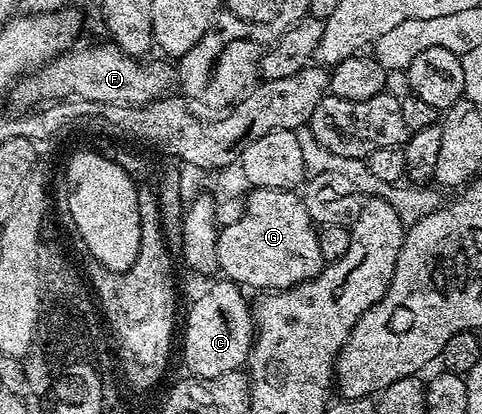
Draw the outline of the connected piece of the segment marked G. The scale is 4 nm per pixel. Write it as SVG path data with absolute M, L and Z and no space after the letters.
M252 189L249 194L245 200L245 213L238 223L219 230L216 239L219 272L241 287L259 291L283 291L314 279L326 263L322 251L318 251L317 226L306 211L303 196L290 189Z

